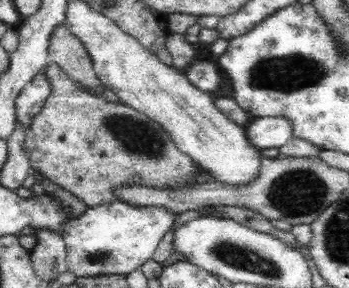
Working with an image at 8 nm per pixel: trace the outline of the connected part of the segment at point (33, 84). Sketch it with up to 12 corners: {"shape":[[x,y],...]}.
{"shape":[[37,73],[16,99],[16,120],[25,127],[36,117],[51,86]]}

